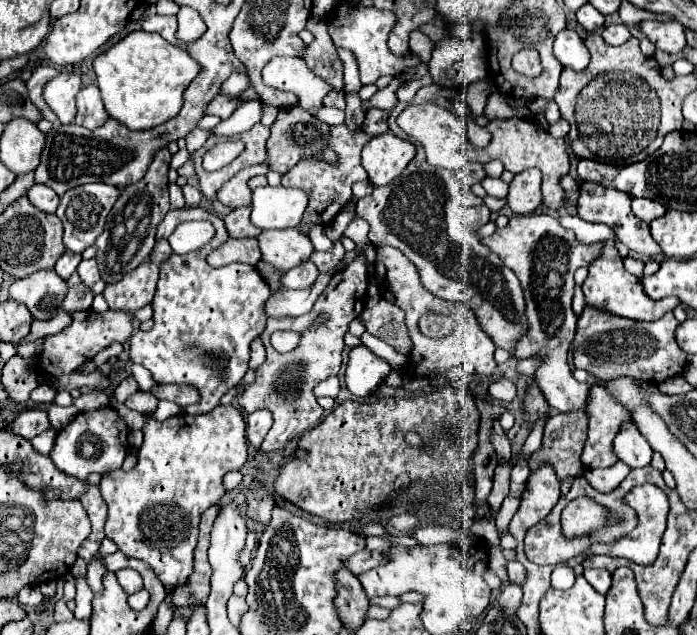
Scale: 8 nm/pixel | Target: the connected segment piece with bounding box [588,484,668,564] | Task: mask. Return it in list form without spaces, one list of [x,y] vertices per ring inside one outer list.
[[[642,484],[642,486],[634,486],[634,488],[626,494],[624,502],[636,510],[636,516],[638,516],[636,528],[634,528],[632,532],[628,532],[626,536],[618,538],[616,542],[592,544],[592,550],[588,550],[588,552],[592,552],[592,554],[606,554],[606,556],[618,556],[618,558],[628,558],[628,560],[632,560],[632,562],[636,562],[636,564],[650,564],[650,562],[654,562],[656,556],[658,556],[660,538],[662,538],[662,534],[664,534],[664,530],[666,530],[668,498],[666,498],[666,494],[664,494],[658,486],[654,486],[654,484]]]

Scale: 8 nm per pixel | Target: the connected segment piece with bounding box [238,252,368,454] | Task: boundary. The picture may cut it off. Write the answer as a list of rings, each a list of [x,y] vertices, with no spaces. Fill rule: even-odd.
[[[360,252],[354,256],[354,260],[348,264],[346,270],[338,272],[328,288],[318,296],[312,310],[298,318],[270,318],[266,330],[262,332],[262,342],[266,346],[266,360],[262,366],[256,368],[254,382],[238,396],[240,408],[268,408],[274,414],[274,424],[270,432],[266,434],[262,442],[262,454],[282,450],[288,446],[288,442],[306,430],[320,424],[320,418],[324,414],[324,408],[318,406],[314,396],[314,386],[330,376],[336,376],[342,364],[342,350],[344,350],[344,334],[348,330],[348,324],[360,316],[362,312],[362,298],[368,290],[368,264],[366,254]],[[324,314],[326,320],[318,326],[314,326],[314,318]],[[276,330],[306,330],[300,334],[300,344],[280,354],[270,344],[270,334]]]

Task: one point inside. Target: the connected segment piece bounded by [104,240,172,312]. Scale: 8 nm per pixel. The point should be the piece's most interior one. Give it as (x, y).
(136, 289)

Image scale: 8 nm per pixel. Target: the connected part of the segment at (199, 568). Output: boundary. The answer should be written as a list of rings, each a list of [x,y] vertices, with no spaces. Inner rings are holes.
[[[220,504],[210,506],[202,514],[200,522],[200,536],[198,536],[198,546],[194,550],[194,574],[190,576],[190,584],[184,588],[176,588],[172,594],[172,604],[174,606],[192,606],[192,604],[204,604],[208,594],[210,594],[210,576],[212,568],[208,564],[208,542],[210,542],[210,530],[214,524],[214,518],[218,516]]]

